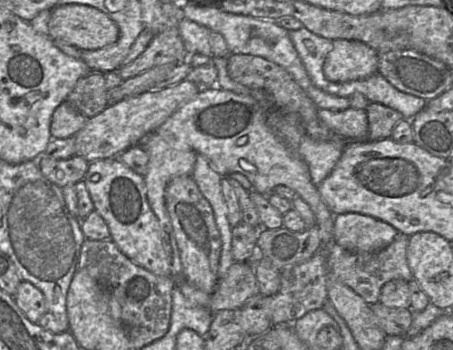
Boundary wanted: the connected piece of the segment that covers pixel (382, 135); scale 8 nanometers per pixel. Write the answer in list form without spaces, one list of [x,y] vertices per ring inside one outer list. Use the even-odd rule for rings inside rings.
[[[369,103],[365,112],[368,119],[367,141],[370,142],[390,138],[394,127],[403,120],[398,111],[378,103]]]

